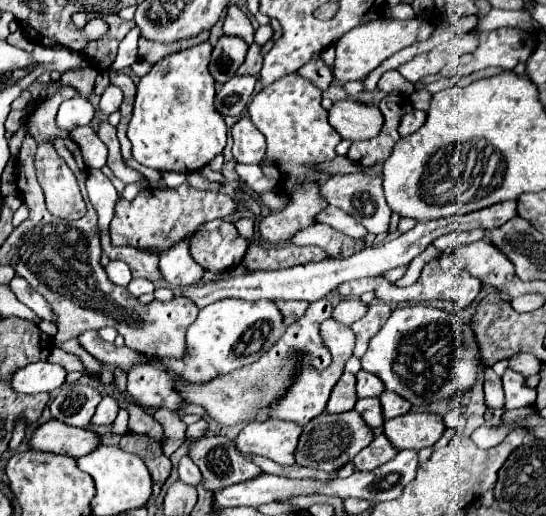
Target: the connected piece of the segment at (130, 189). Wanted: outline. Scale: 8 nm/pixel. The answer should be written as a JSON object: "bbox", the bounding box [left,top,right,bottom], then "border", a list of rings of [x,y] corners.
{"bbox":[120,180,148,200],"border":[[[142,180],[142,182],[130,184],[130,186],[124,188],[124,192],[120,194],[120,198],[124,198],[124,200],[134,200],[134,196],[136,196],[140,190],[144,190],[144,188],[148,188],[148,180]]]}

